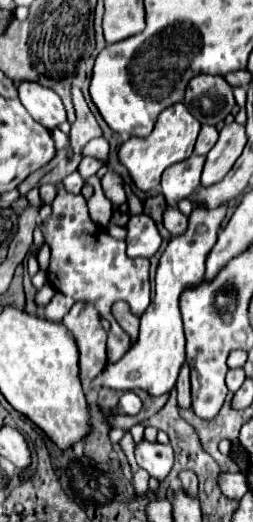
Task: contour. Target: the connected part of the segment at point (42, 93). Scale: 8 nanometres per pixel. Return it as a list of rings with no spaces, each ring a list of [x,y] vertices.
[[[22,82],[18,86],[18,96],[30,116],[48,130],[58,128],[66,120],[64,104],[50,88],[42,88],[36,82]]]

